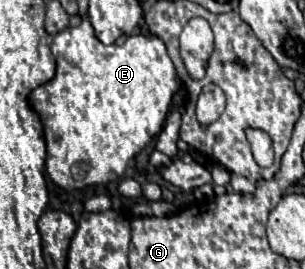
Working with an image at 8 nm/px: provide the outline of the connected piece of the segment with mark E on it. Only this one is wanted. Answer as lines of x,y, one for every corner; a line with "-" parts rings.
82,16
82,22
76,28
66,28
54,36
50,49
58,64
56,76
30,94
30,102
40,114
44,126
48,176
64,190
118,182
128,160
146,148
158,130
162,130
172,106
172,96
180,88
180,80
168,56
166,44
156,34
134,34
128,36
122,46
106,46
94,36
88,16

